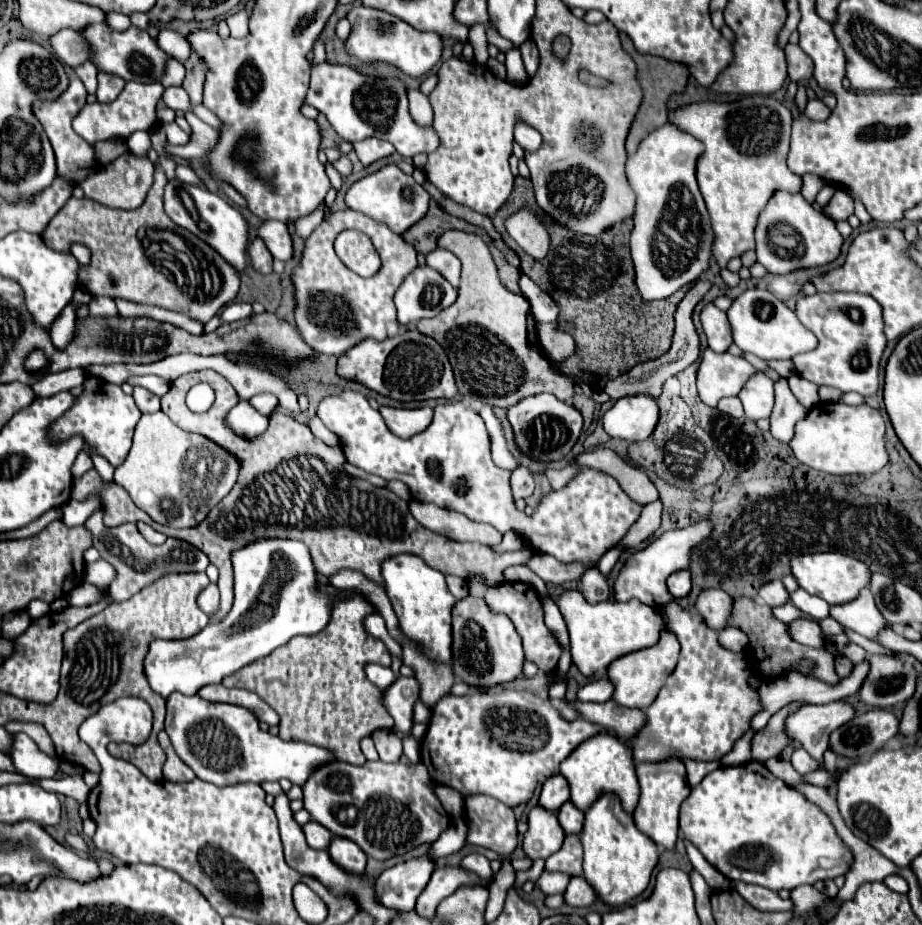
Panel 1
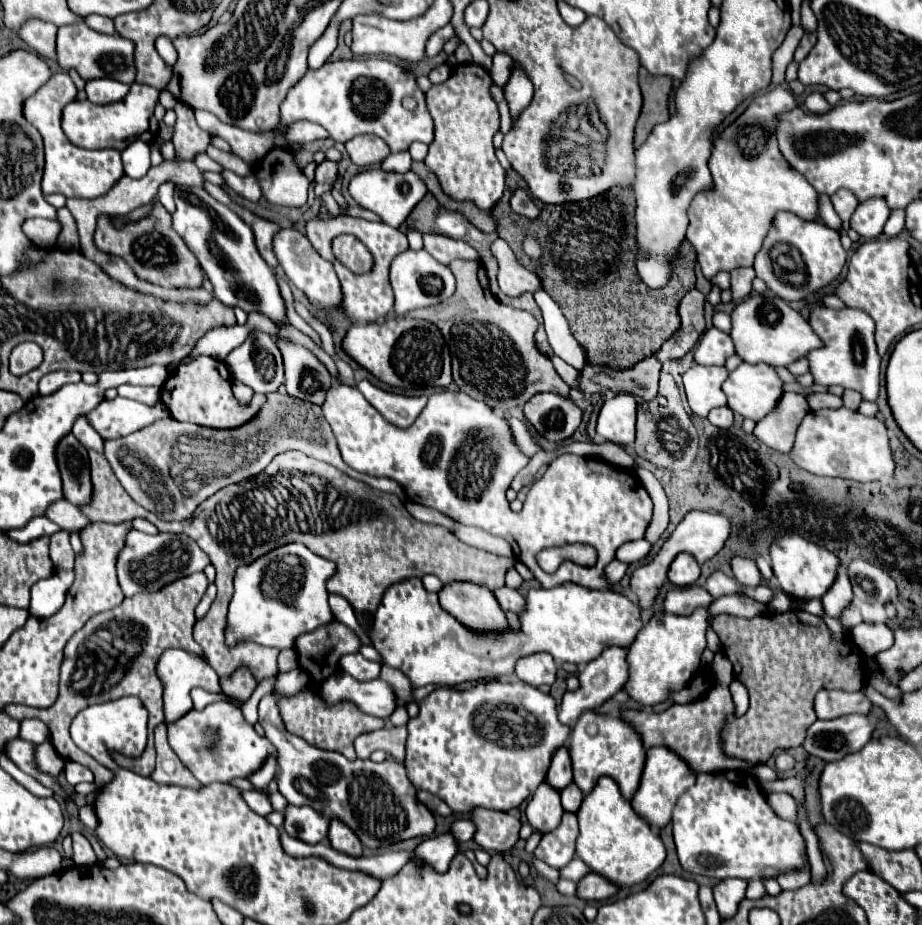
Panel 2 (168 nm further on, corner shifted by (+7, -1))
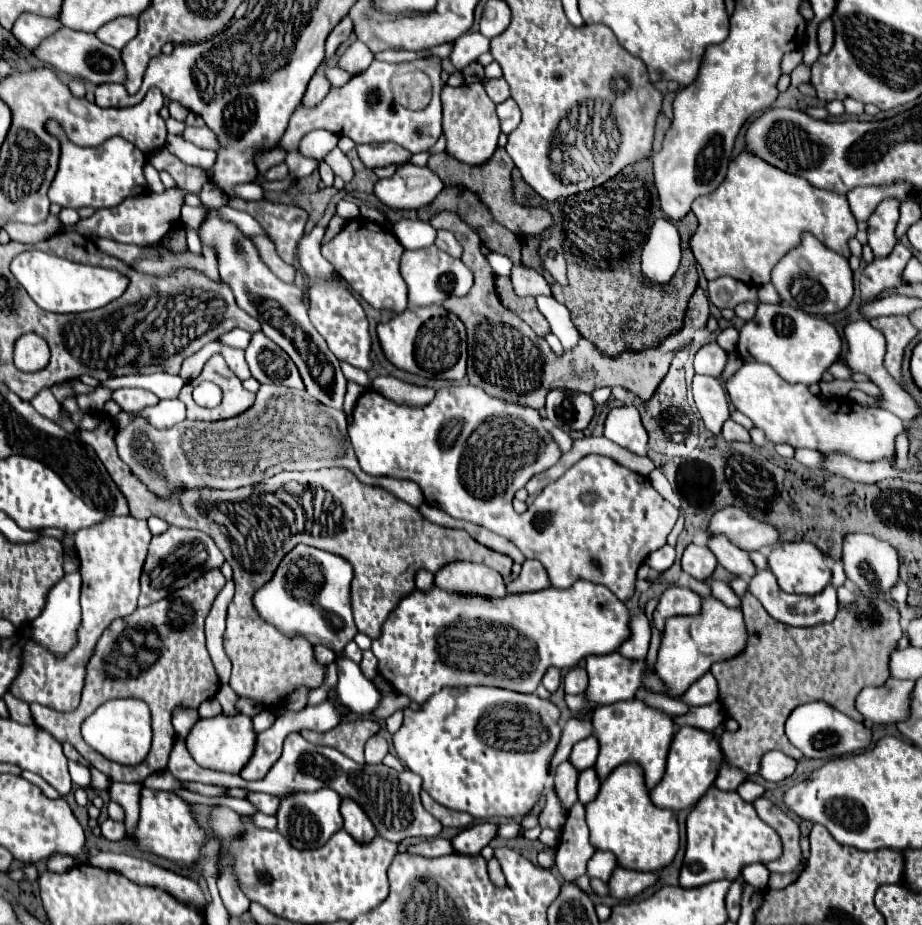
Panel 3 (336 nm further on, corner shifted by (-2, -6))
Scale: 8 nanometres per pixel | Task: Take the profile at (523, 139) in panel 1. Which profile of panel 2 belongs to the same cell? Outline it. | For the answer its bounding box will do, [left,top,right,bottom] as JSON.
[503,66,533,124]

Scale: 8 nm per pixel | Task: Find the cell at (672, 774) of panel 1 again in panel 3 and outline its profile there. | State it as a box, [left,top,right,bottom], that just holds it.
[650,725,722,811]

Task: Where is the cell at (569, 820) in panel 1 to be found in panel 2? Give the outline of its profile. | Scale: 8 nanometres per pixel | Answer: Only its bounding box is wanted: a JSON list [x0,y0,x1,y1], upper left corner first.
[561,784,583,814]

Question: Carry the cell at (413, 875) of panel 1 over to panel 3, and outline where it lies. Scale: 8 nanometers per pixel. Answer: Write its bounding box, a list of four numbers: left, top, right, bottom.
[452,823,498,855]

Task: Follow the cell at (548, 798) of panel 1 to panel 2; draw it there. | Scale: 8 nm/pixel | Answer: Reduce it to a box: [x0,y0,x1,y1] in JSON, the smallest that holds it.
[547,748,573,790]

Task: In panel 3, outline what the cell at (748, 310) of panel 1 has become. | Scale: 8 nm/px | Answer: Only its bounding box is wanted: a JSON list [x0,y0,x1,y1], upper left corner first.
[738,303,842,385]

